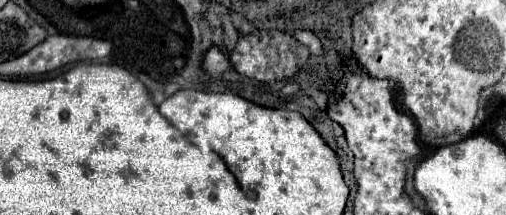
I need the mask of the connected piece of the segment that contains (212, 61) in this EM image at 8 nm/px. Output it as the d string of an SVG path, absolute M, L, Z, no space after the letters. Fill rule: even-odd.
M211 47L211 49L205 53L203 67L205 67L205 71L207 71L209 75L213 75L213 77L219 79L219 77L223 75L223 71L231 69L231 63L223 57L223 53L221 53L217 47Z

